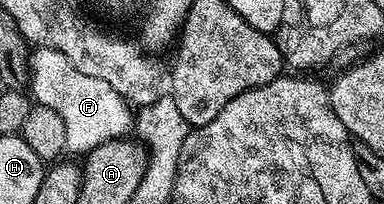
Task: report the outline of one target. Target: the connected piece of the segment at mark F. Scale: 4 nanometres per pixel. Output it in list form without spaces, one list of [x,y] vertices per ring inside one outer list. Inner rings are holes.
[[[36,48],[31,55],[31,71],[30,96],[40,105],[53,107],[53,111],[61,115],[65,122],[67,148],[72,154],[92,153],[102,144],[126,138],[132,132],[133,109],[127,100],[117,95],[109,83],[77,71],[61,51]]]

